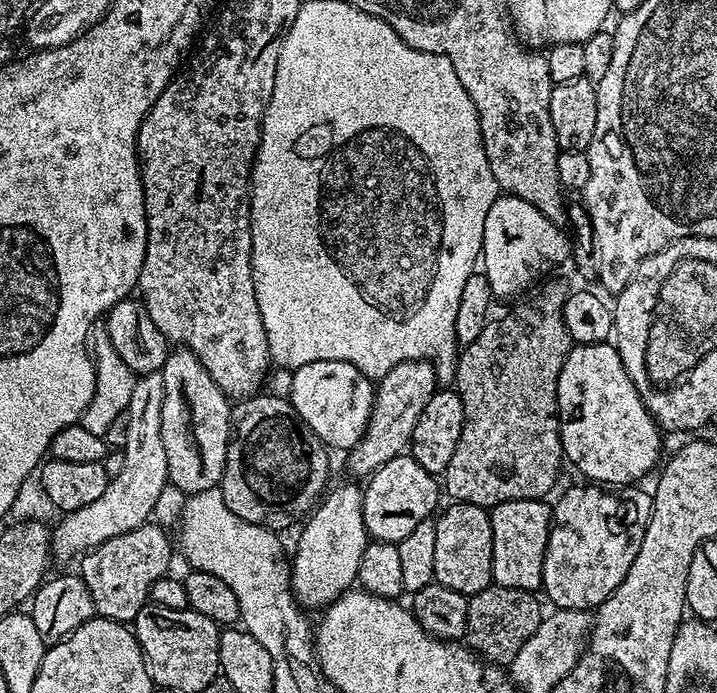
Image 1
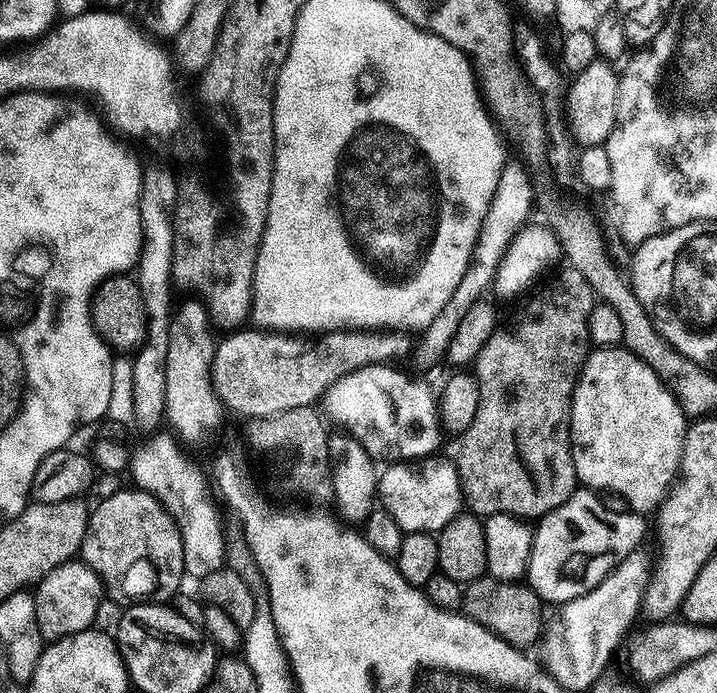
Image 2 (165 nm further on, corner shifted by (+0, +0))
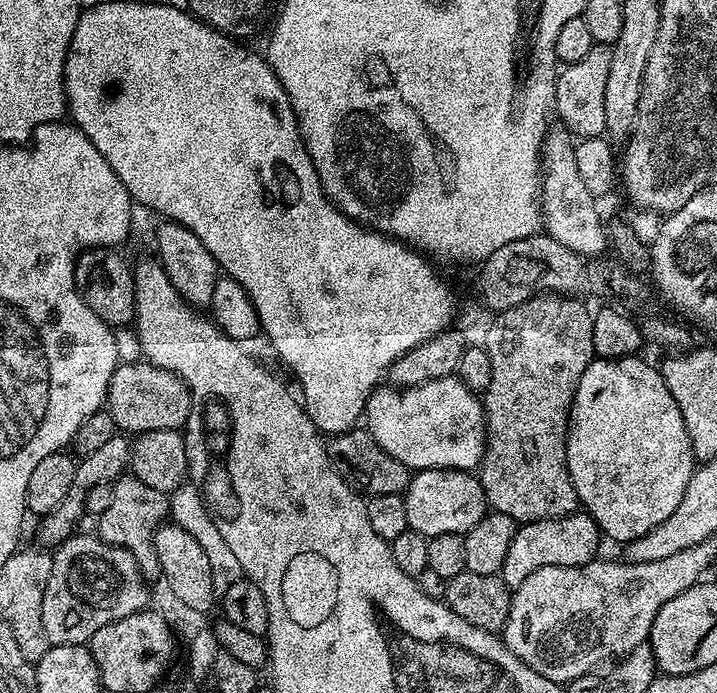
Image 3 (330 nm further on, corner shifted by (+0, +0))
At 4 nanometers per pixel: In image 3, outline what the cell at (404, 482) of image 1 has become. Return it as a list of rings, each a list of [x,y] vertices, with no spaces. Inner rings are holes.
[[[421,468],[409,479],[408,489],[402,495],[406,502],[406,522],[409,529],[426,537],[468,532],[478,526],[478,522],[489,511],[488,499],[480,485],[479,475],[458,468]]]

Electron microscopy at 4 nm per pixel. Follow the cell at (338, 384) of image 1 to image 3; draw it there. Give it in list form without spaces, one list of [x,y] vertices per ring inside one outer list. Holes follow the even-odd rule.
[[[455,374],[413,388],[381,386],[370,394],[363,419],[374,442],[378,442],[390,458],[398,458],[398,462],[410,470],[476,470],[484,459],[488,425],[484,423],[481,397],[470,391]]]

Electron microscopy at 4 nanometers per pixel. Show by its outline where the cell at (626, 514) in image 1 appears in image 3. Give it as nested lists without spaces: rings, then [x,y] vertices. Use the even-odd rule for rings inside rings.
[[[583,510],[571,516],[559,516],[557,520],[533,520],[519,525],[506,553],[506,562],[500,567],[499,575],[504,577],[508,587],[515,589],[540,567],[578,567],[591,561],[600,548],[602,533],[594,518]]]

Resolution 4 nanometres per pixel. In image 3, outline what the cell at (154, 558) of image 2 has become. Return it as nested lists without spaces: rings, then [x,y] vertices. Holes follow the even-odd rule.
[[[125,474],[111,485],[110,507],[98,518],[98,535],[107,544],[125,548],[138,562],[145,581],[152,582],[160,576],[160,563],[154,546],[154,534],[169,515],[169,497],[146,486],[136,476]]]

